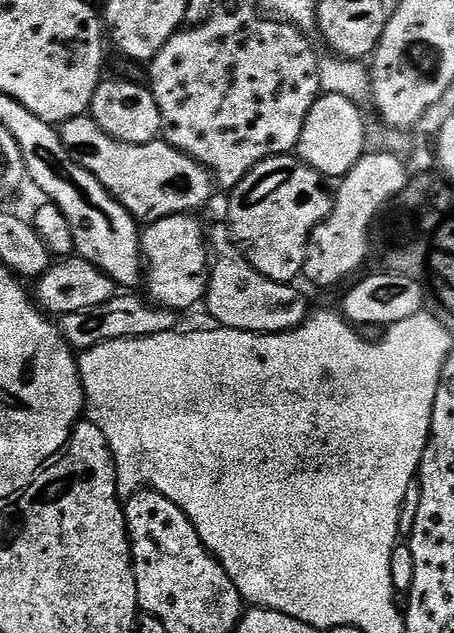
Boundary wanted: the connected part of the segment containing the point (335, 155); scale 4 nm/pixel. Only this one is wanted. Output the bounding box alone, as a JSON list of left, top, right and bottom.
[295,92,368,179]

